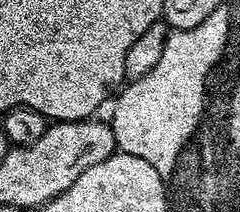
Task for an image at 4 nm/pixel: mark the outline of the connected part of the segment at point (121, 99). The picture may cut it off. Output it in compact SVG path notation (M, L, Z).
M170 31L162 54L156 57L141 78L128 81L118 91L114 104L109 123L114 130L116 149L139 156L146 162L157 160L155 168L161 172L171 168L183 138L187 138L195 126L195 96L189 96L189 42L183 42L183 36Z

